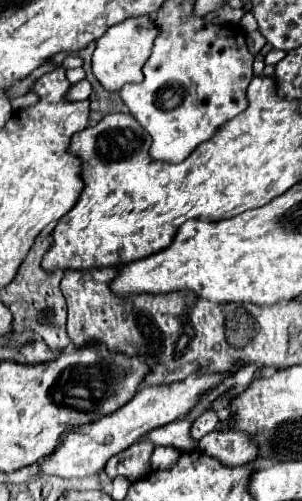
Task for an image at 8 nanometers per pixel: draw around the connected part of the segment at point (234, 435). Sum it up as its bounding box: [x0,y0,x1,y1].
[200,429,256,467]

